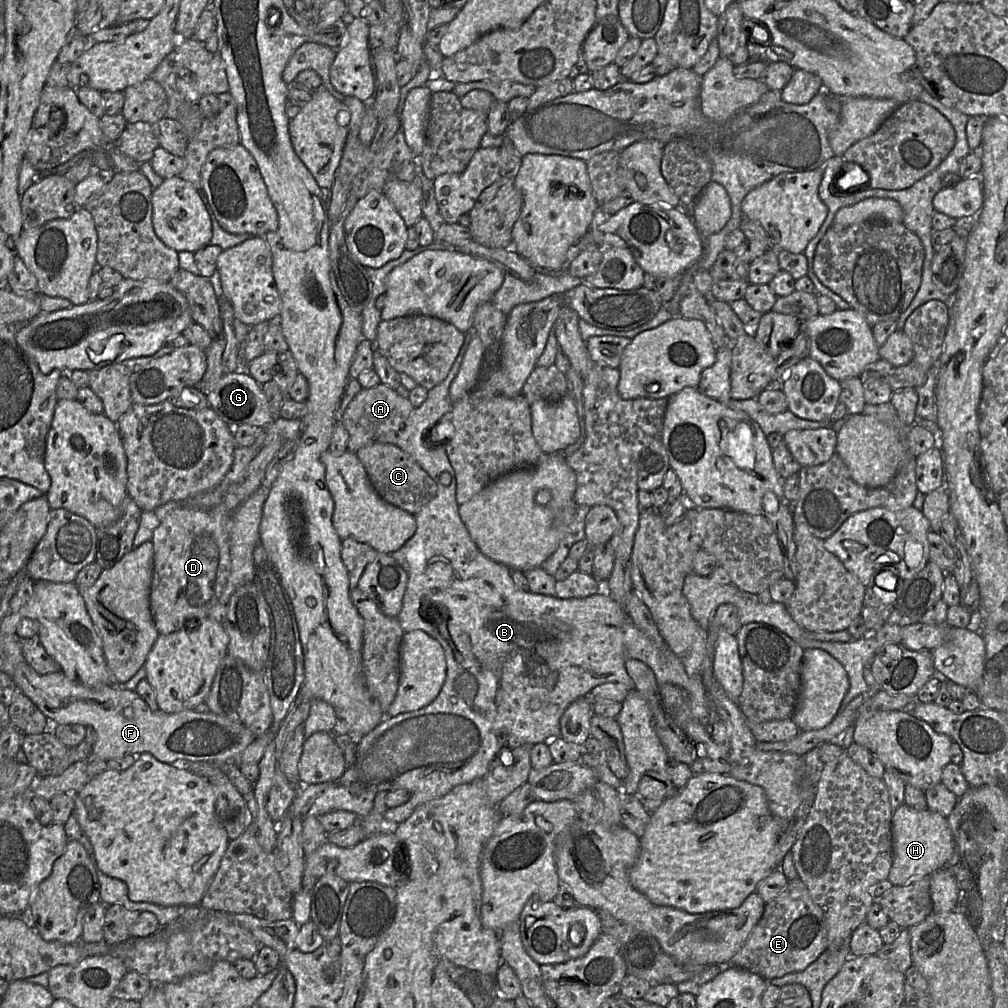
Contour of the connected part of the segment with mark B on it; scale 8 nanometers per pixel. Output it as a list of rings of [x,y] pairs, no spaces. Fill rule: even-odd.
[[[473,327],[471,330],[465,333],[463,345],[454,363],[452,364],[448,375],[442,382],[428,390],[428,395],[425,401],[420,406],[413,409],[406,421],[401,424],[400,429],[389,431],[377,438],[377,442],[393,444],[411,456],[419,464],[419,466],[436,482],[437,485],[435,496],[417,513],[414,514],[417,526],[414,535],[401,548],[391,553],[391,556],[402,566],[408,575],[407,587],[402,600],[402,608],[397,616],[400,627],[404,633],[414,630],[421,630],[440,643],[446,660],[446,677],[444,683],[438,696],[427,706],[415,711],[402,713],[394,717],[384,717],[384,719],[372,731],[360,737],[356,743],[355,760],[351,766],[346,768],[344,774],[340,778],[319,784],[302,784],[299,789],[297,789],[296,796],[287,809],[287,813],[292,813],[296,816],[299,816],[301,820],[304,820],[309,816],[318,817],[322,814],[332,811],[349,811],[355,813],[358,818],[362,818],[367,816],[371,811],[375,796],[378,792],[390,792],[397,789],[406,789],[410,793],[409,800],[406,803],[394,808],[387,808],[386,812],[384,813],[384,819],[387,824],[389,826],[396,827],[408,819],[418,806],[446,795],[458,785],[470,783],[476,779],[482,779],[484,775],[490,770],[491,762],[496,757],[500,757],[500,753],[502,751],[511,751],[514,748],[522,745],[533,746],[538,743],[546,743],[547,741],[550,741],[554,738],[558,738],[560,735],[560,718],[566,708],[575,700],[587,696],[594,687],[606,683],[619,683],[626,686],[629,691],[632,691],[634,689],[634,682],[633,679],[628,675],[625,667],[625,662],[629,658],[639,660],[646,664],[653,671],[658,686],[662,686],[664,684],[673,684],[685,691],[686,701],[678,709],[677,712],[671,713],[672,720],[678,727],[680,727],[682,731],[685,723],[692,719],[697,720],[704,726],[711,728],[711,705],[709,704],[709,698],[707,696],[701,676],[690,677],[687,674],[684,664],[680,658],[670,649],[667,644],[653,645],[650,639],[632,622],[623,606],[616,602],[609,594],[602,590],[594,595],[584,598],[561,599],[557,598],[556,596],[547,596],[543,594],[535,594],[530,591],[520,590],[515,586],[511,578],[511,569],[501,563],[487,558],[479,551],[476,544],[471,539],[469,532],[462,522],[458,512],[459,505],[457,504],[455,498],[456,476],[443,446],[445,443],[444,432],[439,431],[439,428],[440,426],[445,425],[447,419],[449,419],[448,417],[450,416],[450,411],[452,408],[452,402],[449,394],[450,384],[459,371],[462,359],[473,336],[473,333]],[[443,472],[447,472],[451,476],[451,482],[449,485],[443,485],[439,482],[439,476]],[[425,604],[436,608],[438,618],[432,618],[431,620],[424,619],[421,609]]]

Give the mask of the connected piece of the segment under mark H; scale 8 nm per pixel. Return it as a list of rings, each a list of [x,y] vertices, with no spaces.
[[[904,803],[892,816],[892,847],[893,861],[887,880],[893,886],[902,886],[914,878],[930,876],[936,870],[947,867],[955,852],[955,841],[945,816],[929,809],[915,810]]]

